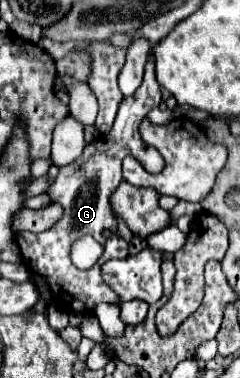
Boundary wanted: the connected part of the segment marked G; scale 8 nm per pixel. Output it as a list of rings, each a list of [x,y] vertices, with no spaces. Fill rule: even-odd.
[[[150,58],[146,64],[146,74],[142,86],[130,96],[120,102],[120,110],[114,122],[114,128],[110,130],[108,136],[98,138],[90,144],[86,144],[82,156],[68,164],[62,166],[54,184],[46,190],[50,200],[54,204],[60,204],[64,208],[62,218],[48,230],[36,234],[36,232],[18,232],[16,242],[22,250],[22,256],[32,272],[38,272],[50,286],[54,302],[64,306],[68,312],[84,314],[88,308],[88,314],[94,312],[96,304],[100,302],[110,302],[110,304],[120,304],[118,294],[102,280],[102,264],[112,260],[112,258],[126,258],[128,256],[128,242],[122,240],[116,232],[116,216],[110,206],[110,196],[116,190],[116,186],[122,182],[122,160],[132,154],[138,160],[146,160],[145,170],[156,174],[164,168],[162,156],[154,148],[146,148],[146,144],[140,138],[138,126],[142,118],[160,104],[160,86],[154,76],[154,60]],[[82,236],[92,236],[92,238],[102,238],[104,244],[104,254],[92,266],[92,270],[78,270],[72,260],[70,260],[70,248],[76,238]]]

